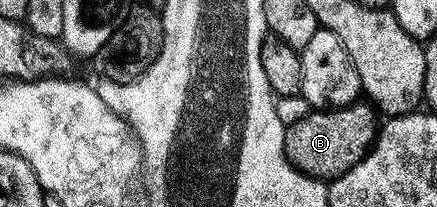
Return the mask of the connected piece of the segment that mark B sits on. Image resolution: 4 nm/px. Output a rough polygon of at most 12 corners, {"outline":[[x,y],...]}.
{"outline":[[371,104],[312,111],[284,130],[300,173],[331,183],[378,136]]}

